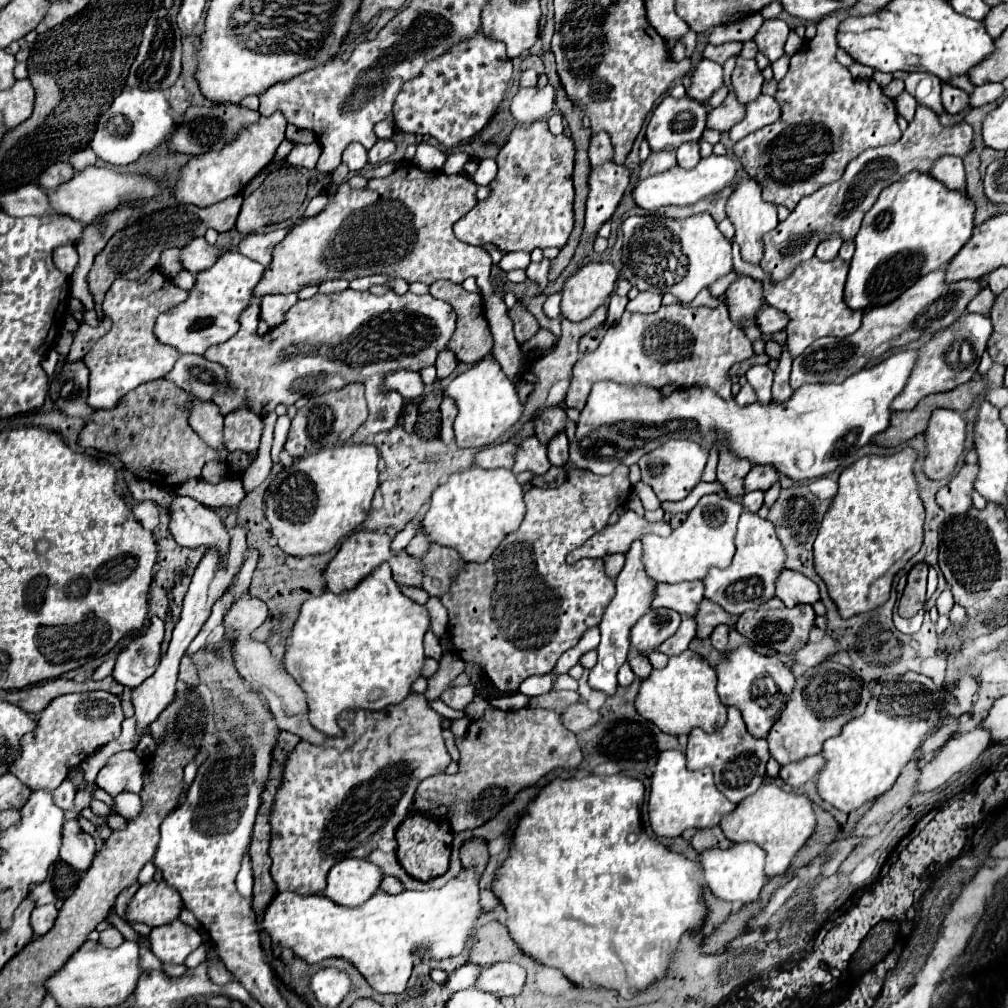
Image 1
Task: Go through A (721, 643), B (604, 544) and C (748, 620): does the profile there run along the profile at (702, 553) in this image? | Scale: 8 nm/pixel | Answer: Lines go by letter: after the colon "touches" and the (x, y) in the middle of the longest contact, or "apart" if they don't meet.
A: apart
B: touches (657, 534)
C: apart

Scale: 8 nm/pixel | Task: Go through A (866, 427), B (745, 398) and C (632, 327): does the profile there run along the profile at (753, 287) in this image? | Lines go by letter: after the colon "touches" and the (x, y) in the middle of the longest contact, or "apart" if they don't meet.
A: apart
B: apart
C: touches (729, 315)

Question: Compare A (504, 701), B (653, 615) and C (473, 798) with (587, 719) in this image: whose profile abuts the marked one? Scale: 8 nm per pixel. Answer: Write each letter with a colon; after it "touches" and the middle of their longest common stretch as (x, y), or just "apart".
A: apart
B: apart
C: touches (567, 727)

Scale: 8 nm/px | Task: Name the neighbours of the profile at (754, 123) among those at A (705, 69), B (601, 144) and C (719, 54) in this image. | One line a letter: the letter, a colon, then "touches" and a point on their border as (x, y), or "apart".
A: apart
B: apart
C: apart

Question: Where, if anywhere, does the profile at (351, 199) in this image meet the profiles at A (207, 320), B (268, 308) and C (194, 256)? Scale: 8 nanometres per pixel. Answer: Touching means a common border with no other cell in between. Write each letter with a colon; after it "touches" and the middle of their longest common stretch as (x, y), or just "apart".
A: touches (259, 283)
B: touches (279, 293)
C: apart

